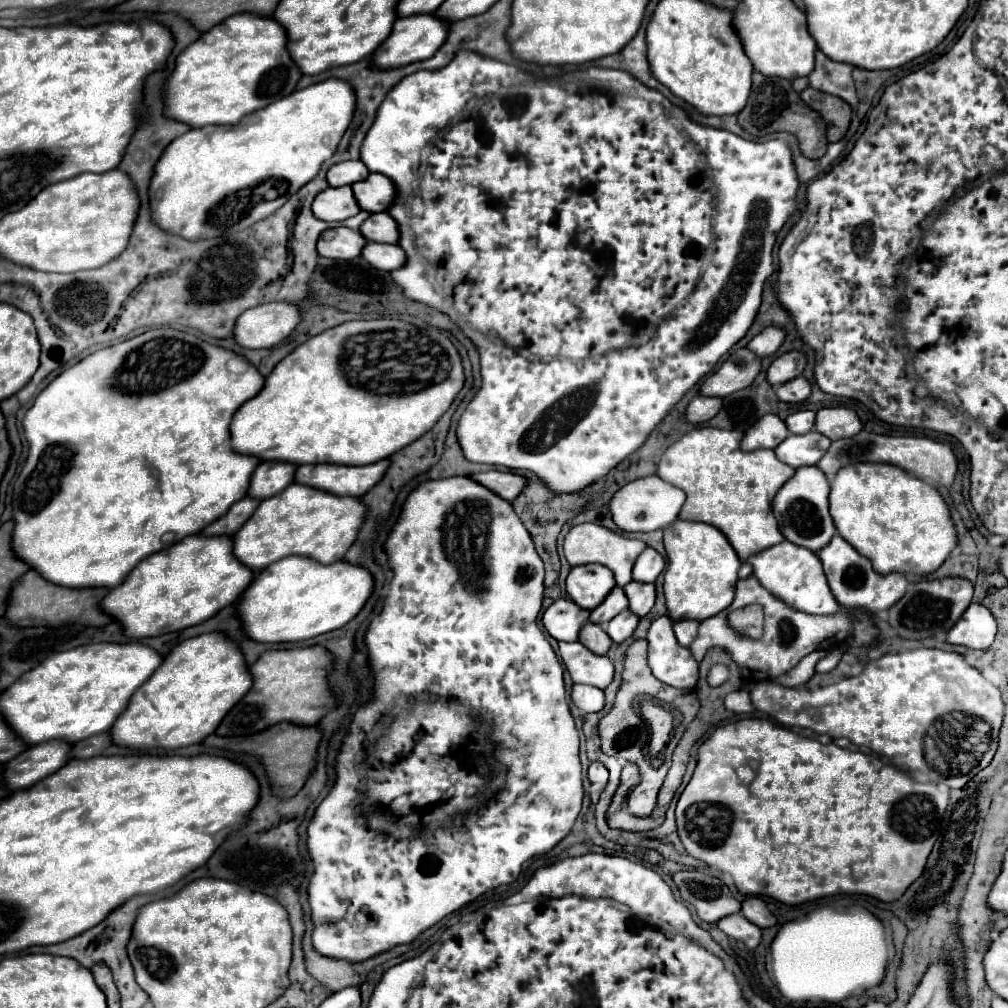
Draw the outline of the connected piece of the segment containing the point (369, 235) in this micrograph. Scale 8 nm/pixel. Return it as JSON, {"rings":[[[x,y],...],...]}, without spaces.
{"rings":[[[387,212],[381,214],[371,214],[359,230],[369,242],[387,242],[387,244],[397,244],[399,242],[399,226],[393,216]]]}

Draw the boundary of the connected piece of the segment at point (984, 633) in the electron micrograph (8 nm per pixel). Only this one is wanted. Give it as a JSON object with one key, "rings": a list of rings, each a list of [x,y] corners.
{"rings":[[[973,602],[959,618],[959,622],[951,628],[951,632],[947,632],[947,642],[975,650],[985,650],[993,644],[995,632],[997,624],[991,612],[983,604]]]}

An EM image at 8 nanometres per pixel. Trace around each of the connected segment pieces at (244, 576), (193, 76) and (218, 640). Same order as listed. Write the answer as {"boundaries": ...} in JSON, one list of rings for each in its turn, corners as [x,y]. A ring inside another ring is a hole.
{"boundaries":[[[[193,534],[179,544],[143,560],[127,580],[103,598],[103,610],[113,614],[131,638],[177,632],[209,620],[221,608],[239,600],[253,582],[253,572],[233,554],[233,536]]],[[[241,12],[205,32],[197,42],[187,46],[175,62],[175,70],[165,86],[167,116],[193,128],[207,124],[237,124],[243,116],[265,108],[267,104],[291,94],[301,80],[301,70],[287,52],[287,30],[273,18]]],[[[209,632],[183,640],[163,660],[163,668],[135,692],[131,708],[111,728],[113,742],[129,748],[181,748],[203,742],[249,688],[251,672],[245,656],[227,634]]]]}

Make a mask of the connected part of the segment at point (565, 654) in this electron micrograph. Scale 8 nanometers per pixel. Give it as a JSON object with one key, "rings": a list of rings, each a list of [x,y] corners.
{"rings":[[[559,642],[561,660],[577,684],[589,684],[605,690],[613,680],[613,664],[607,656],[597,656],[581,642]]]}

